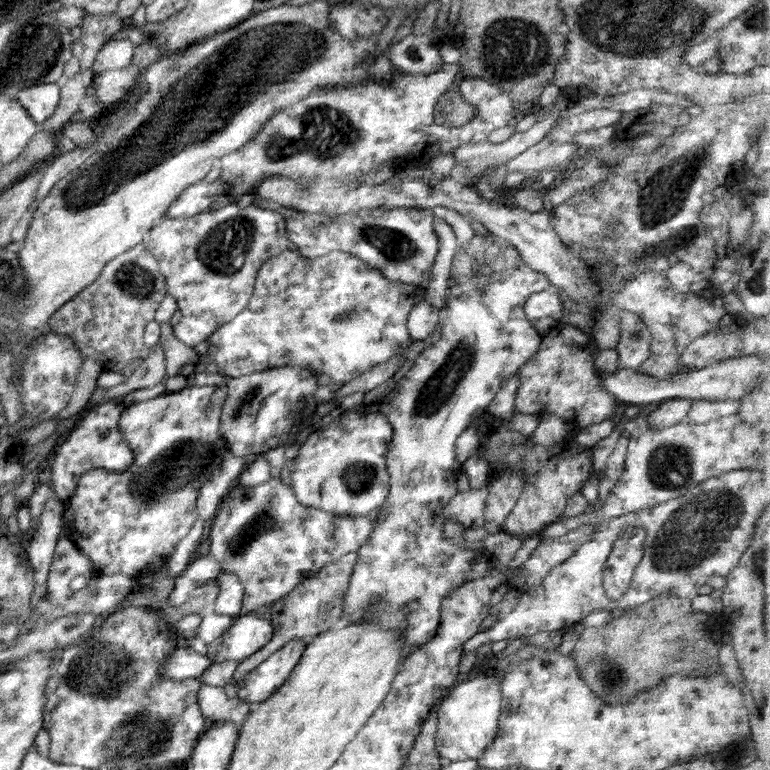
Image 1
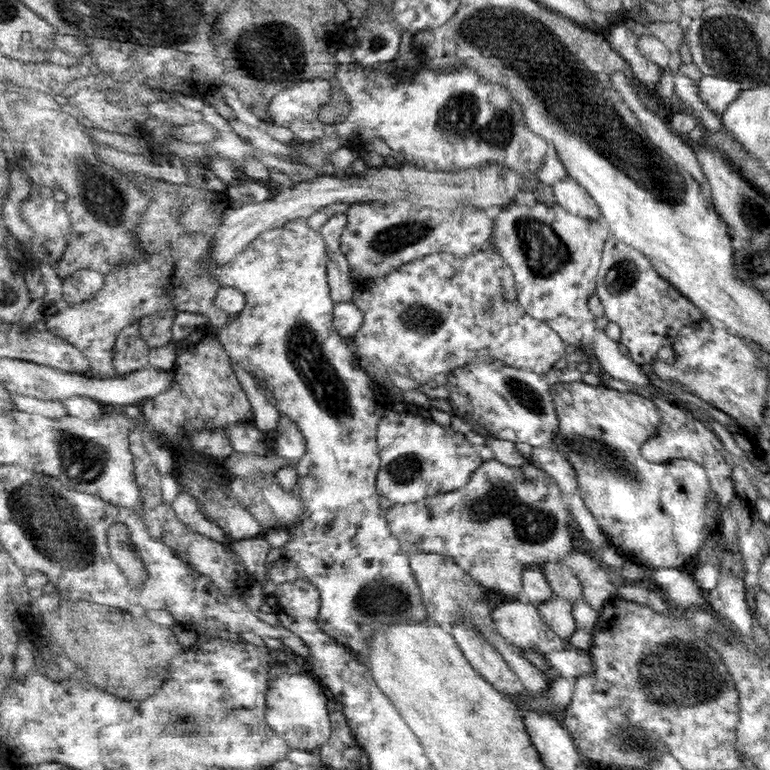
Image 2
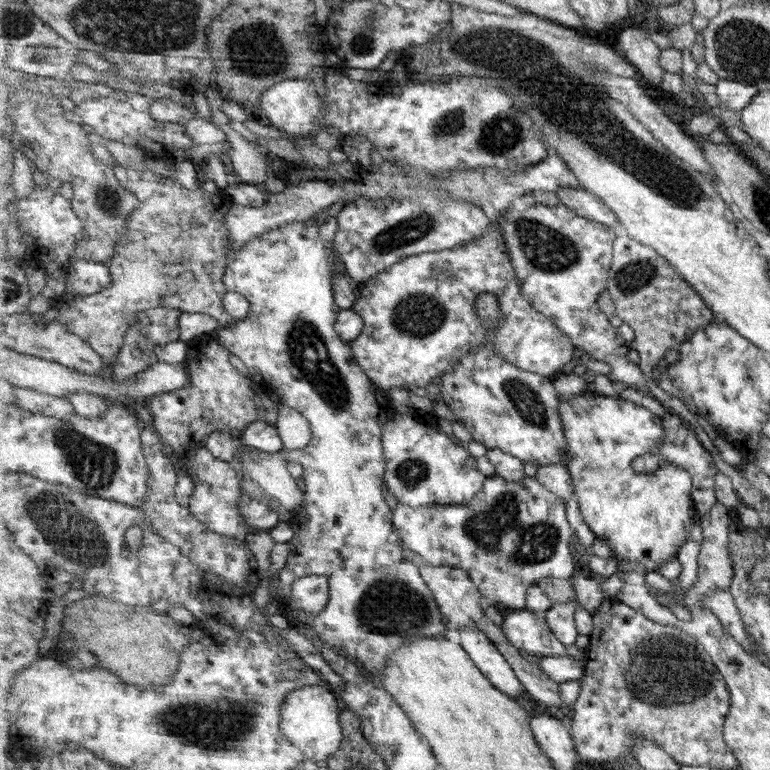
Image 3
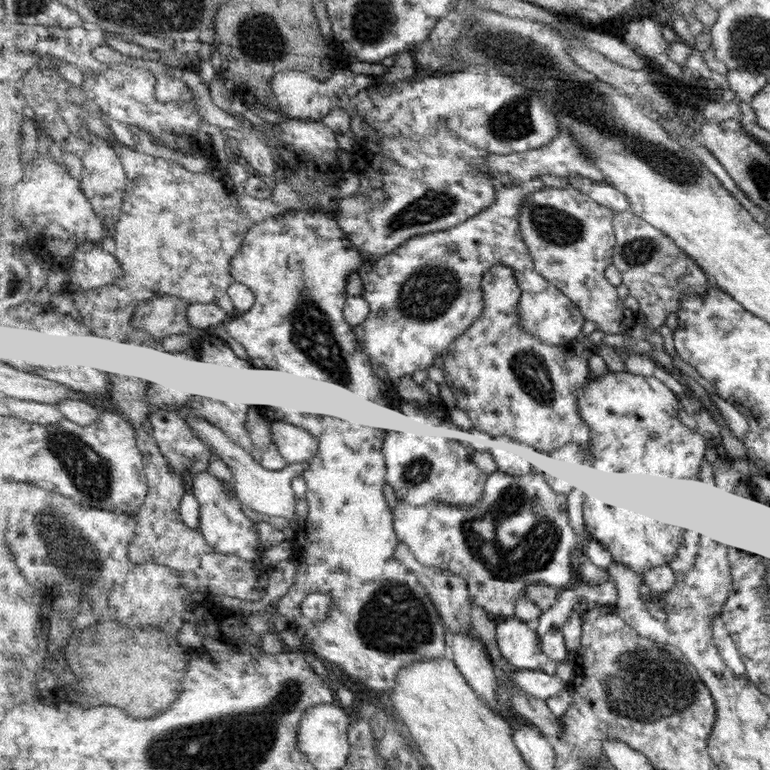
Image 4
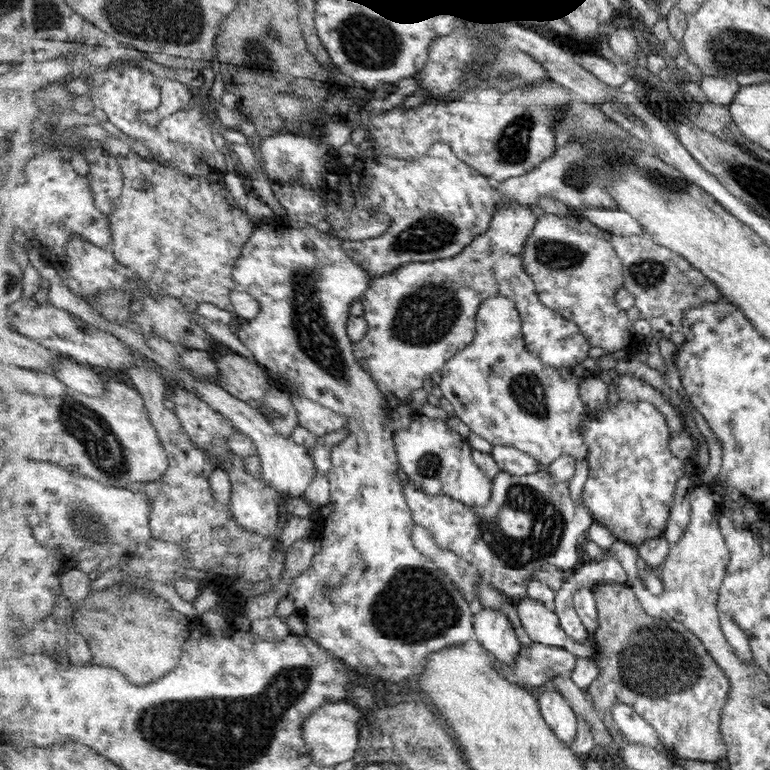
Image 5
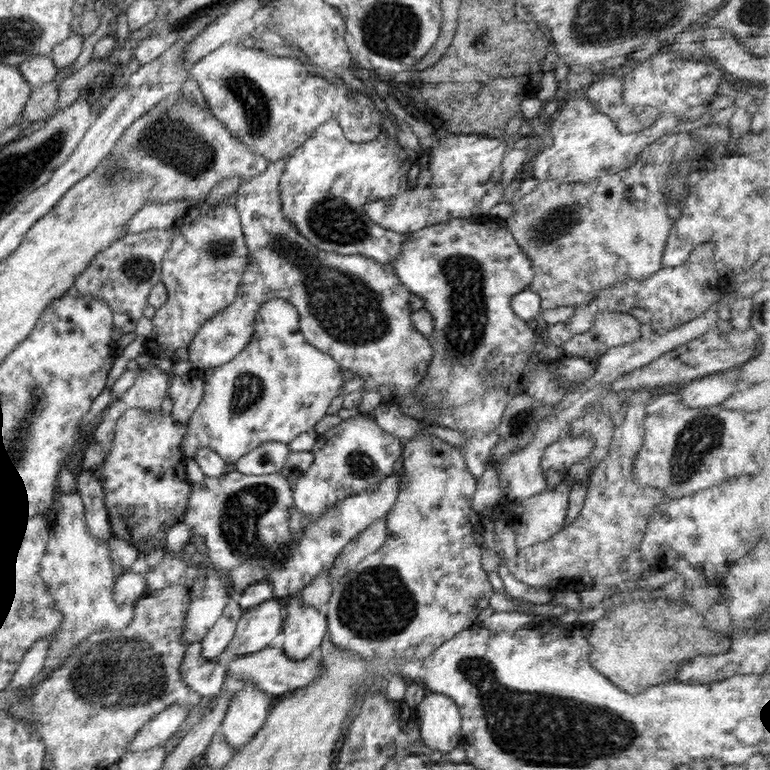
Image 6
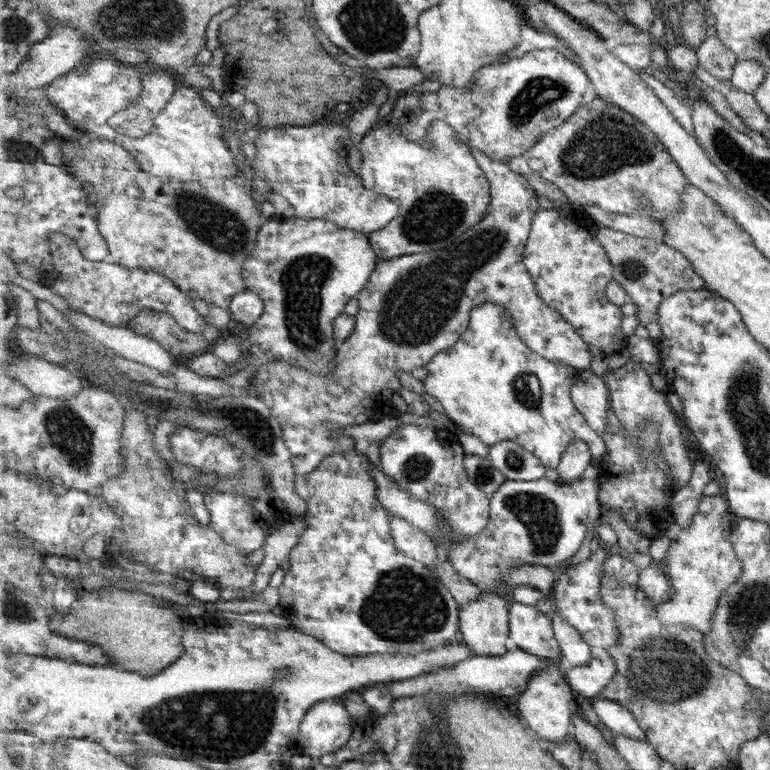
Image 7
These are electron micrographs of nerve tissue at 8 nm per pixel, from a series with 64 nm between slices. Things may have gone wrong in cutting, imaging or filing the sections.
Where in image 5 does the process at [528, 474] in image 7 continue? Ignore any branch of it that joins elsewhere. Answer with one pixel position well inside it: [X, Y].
[510, 460]

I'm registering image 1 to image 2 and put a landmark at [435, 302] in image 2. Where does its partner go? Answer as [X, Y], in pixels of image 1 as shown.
[338, 299]

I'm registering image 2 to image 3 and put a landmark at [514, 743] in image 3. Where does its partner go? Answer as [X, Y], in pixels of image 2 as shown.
[505, 737]

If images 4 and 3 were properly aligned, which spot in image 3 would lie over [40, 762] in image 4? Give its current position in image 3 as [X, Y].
[43, 719]

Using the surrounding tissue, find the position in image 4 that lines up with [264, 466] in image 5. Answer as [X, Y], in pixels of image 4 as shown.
[238, 493]

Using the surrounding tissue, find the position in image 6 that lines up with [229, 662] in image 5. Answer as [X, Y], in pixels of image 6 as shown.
[538, 658]

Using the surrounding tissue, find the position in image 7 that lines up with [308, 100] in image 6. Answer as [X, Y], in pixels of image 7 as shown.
[462, 105]

